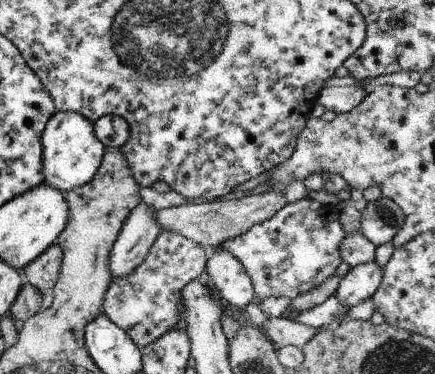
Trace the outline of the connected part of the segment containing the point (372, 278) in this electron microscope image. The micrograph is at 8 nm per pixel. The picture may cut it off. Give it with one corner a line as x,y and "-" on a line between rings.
373,262
356,265
340,278
334,296
341,305
349,308
365,299
371,299
382,281
382,269

